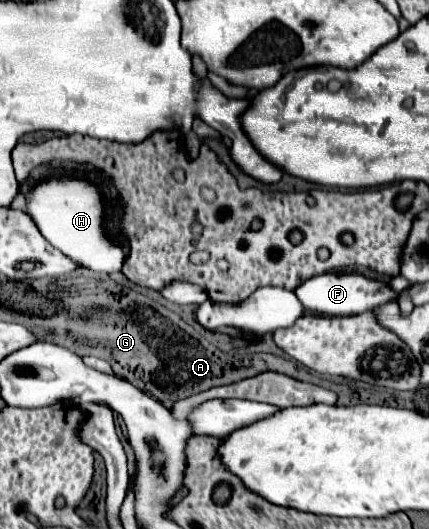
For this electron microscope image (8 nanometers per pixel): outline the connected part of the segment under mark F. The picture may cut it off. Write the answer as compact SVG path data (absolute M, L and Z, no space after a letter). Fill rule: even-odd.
M325 272L319 276L313 276L305 280L301 286L295 288L295 296L303 304L307 312L313 314L327 314L327 316L353 316L367 310L375 310L377 306L397 302L401 292L395 292L389 284L383 284L379 280L371 280L363 274L335 274Z

